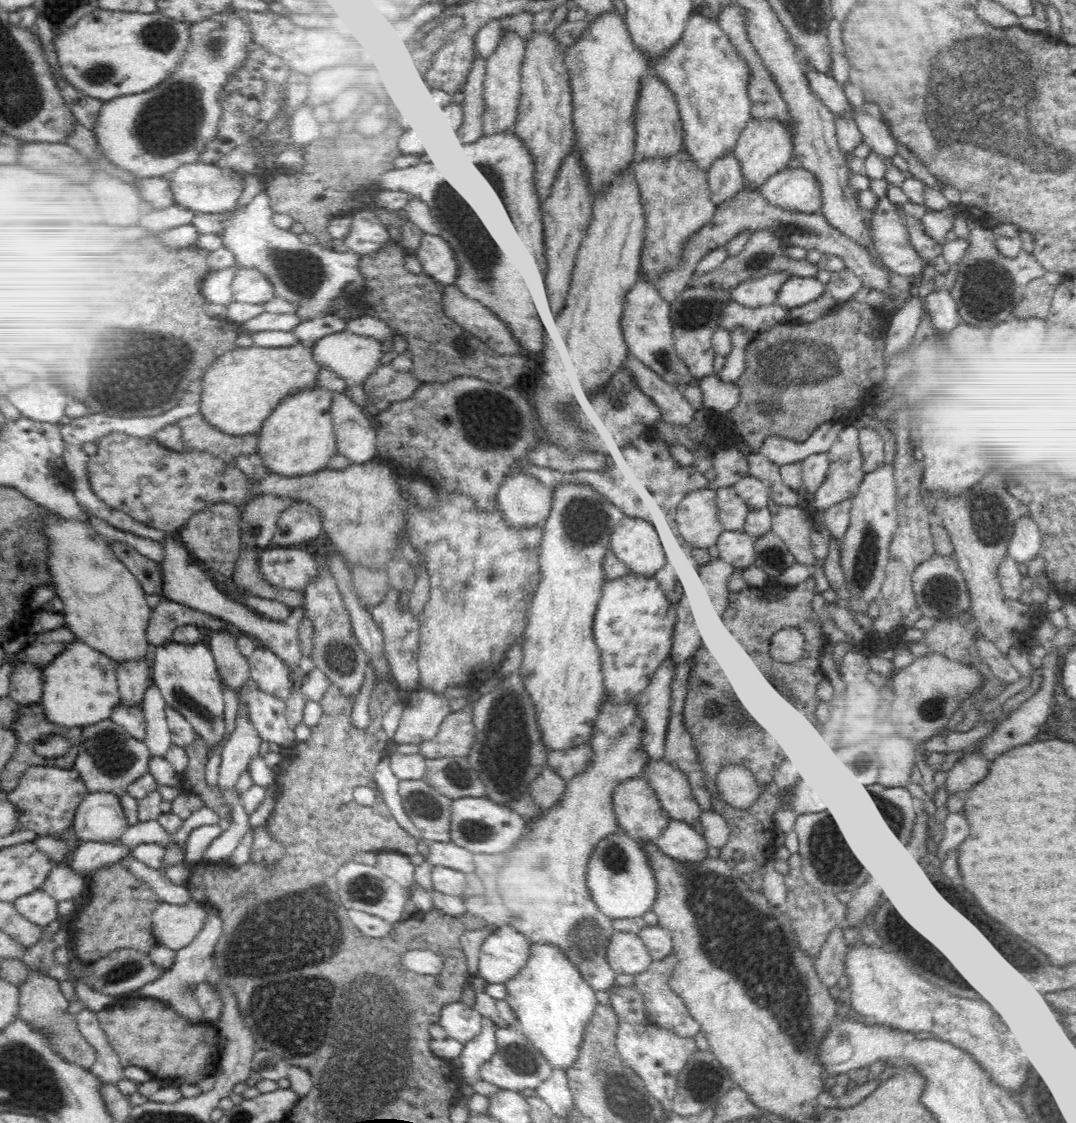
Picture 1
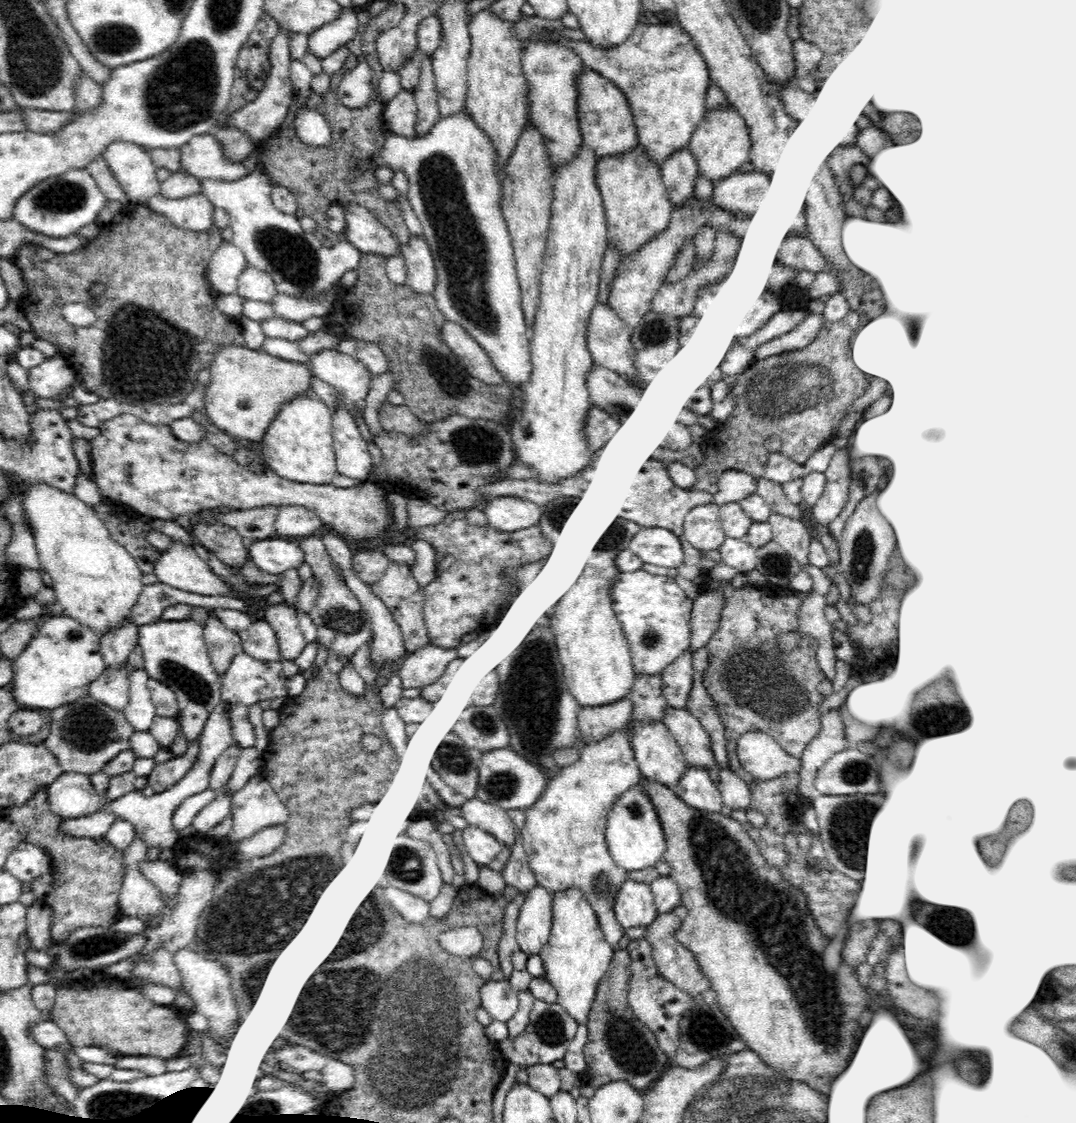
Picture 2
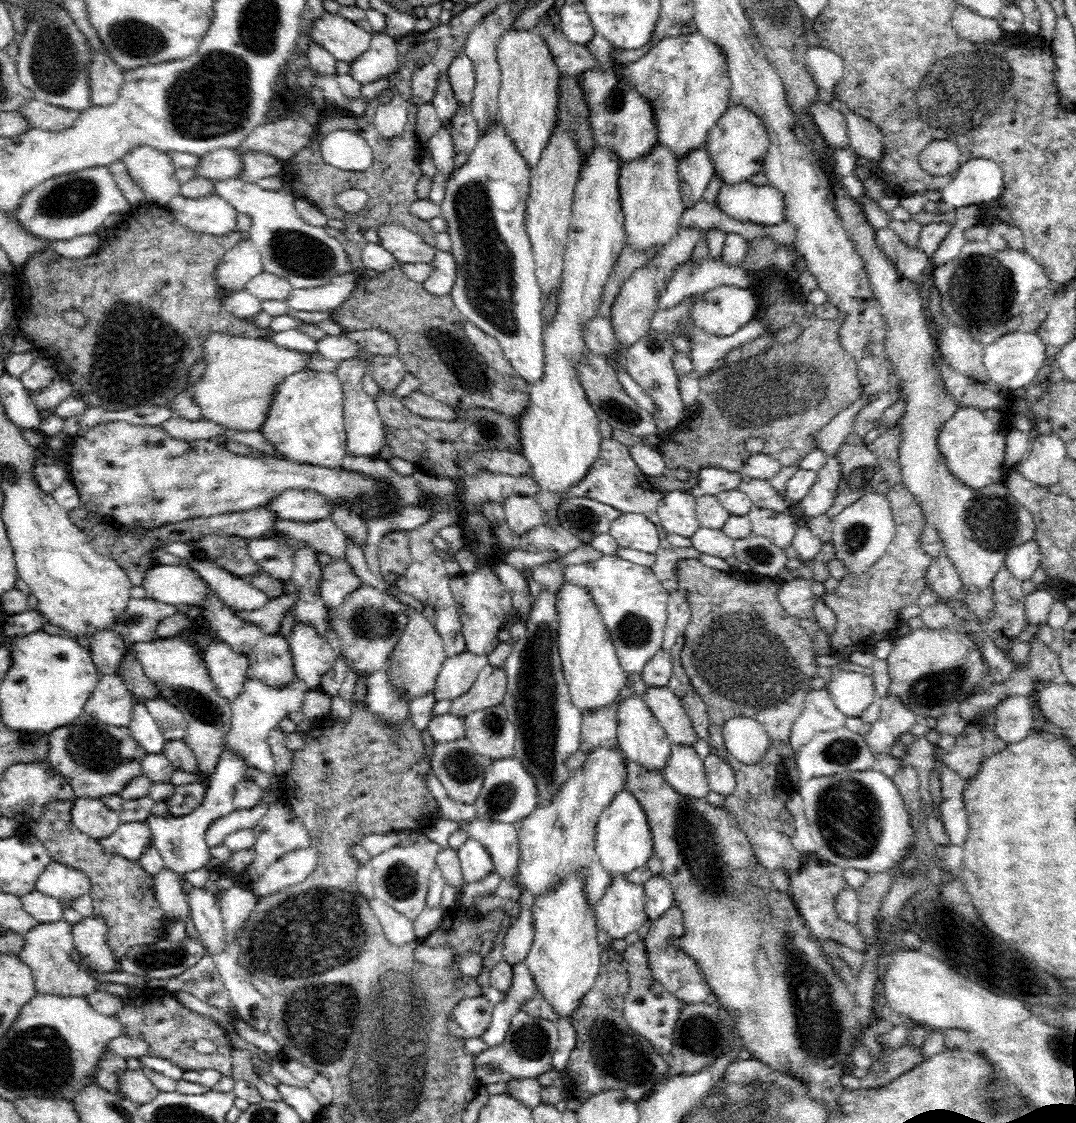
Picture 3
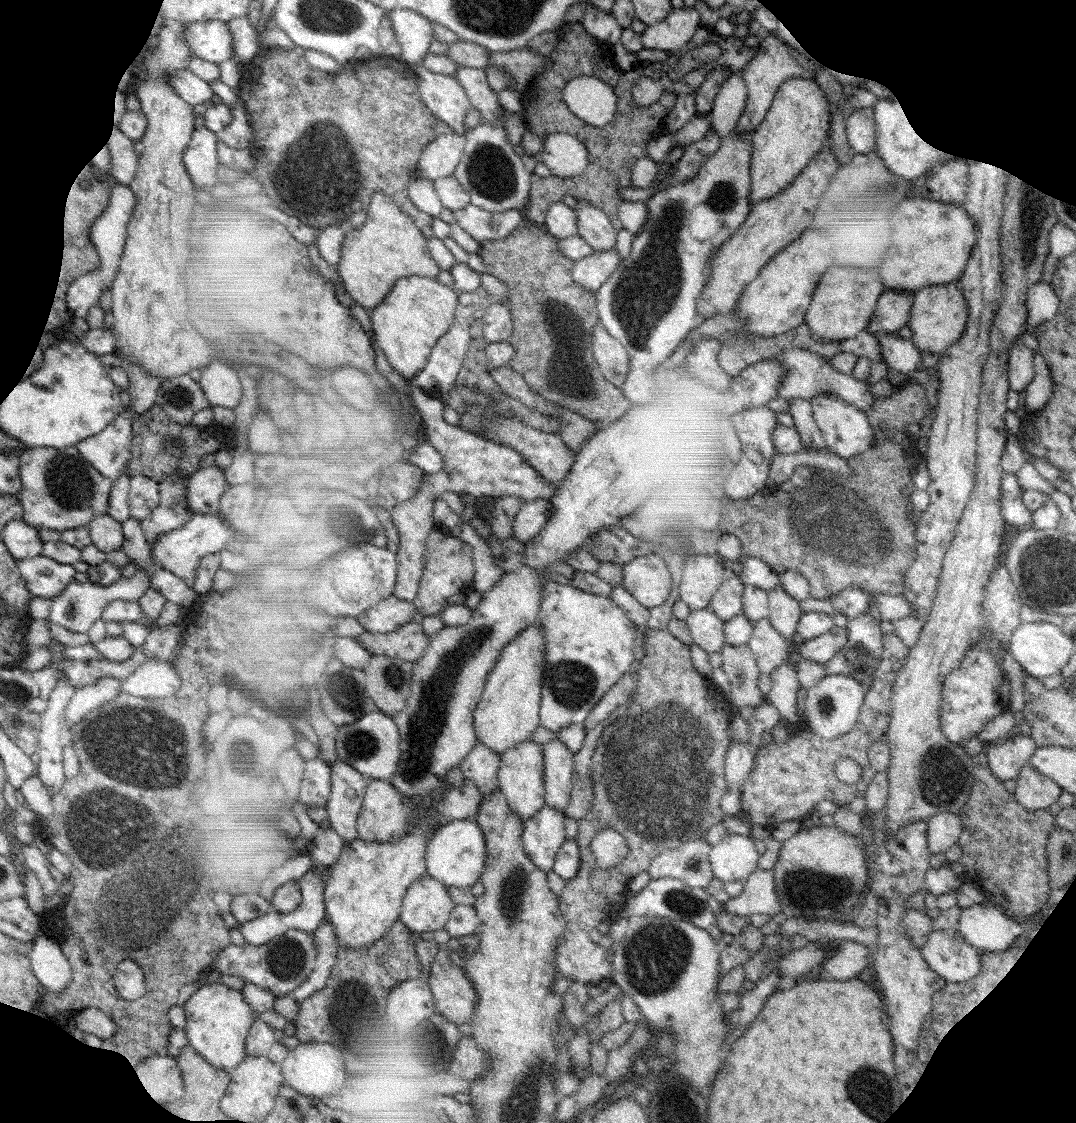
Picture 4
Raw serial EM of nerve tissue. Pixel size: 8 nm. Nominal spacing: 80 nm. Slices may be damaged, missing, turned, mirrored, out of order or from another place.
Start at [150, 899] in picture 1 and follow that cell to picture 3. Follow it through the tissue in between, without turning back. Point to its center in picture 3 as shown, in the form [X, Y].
[123, 895]

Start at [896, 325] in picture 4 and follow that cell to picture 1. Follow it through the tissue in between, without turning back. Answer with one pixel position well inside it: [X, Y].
[725, 177]

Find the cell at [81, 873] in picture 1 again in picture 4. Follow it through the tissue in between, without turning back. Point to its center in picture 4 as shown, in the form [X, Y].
[44, 577]

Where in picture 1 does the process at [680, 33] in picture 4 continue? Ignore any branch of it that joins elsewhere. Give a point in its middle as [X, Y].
[326, 85]

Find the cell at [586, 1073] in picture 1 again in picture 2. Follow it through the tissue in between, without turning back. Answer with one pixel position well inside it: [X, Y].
[616, 1044]

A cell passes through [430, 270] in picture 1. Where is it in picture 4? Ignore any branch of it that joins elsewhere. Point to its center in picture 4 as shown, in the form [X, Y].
[590, 274]

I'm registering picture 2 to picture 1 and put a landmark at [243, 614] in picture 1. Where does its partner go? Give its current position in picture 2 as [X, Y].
[241, 591]

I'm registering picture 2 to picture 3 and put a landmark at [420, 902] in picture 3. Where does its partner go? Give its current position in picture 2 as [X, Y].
[432, 888]

